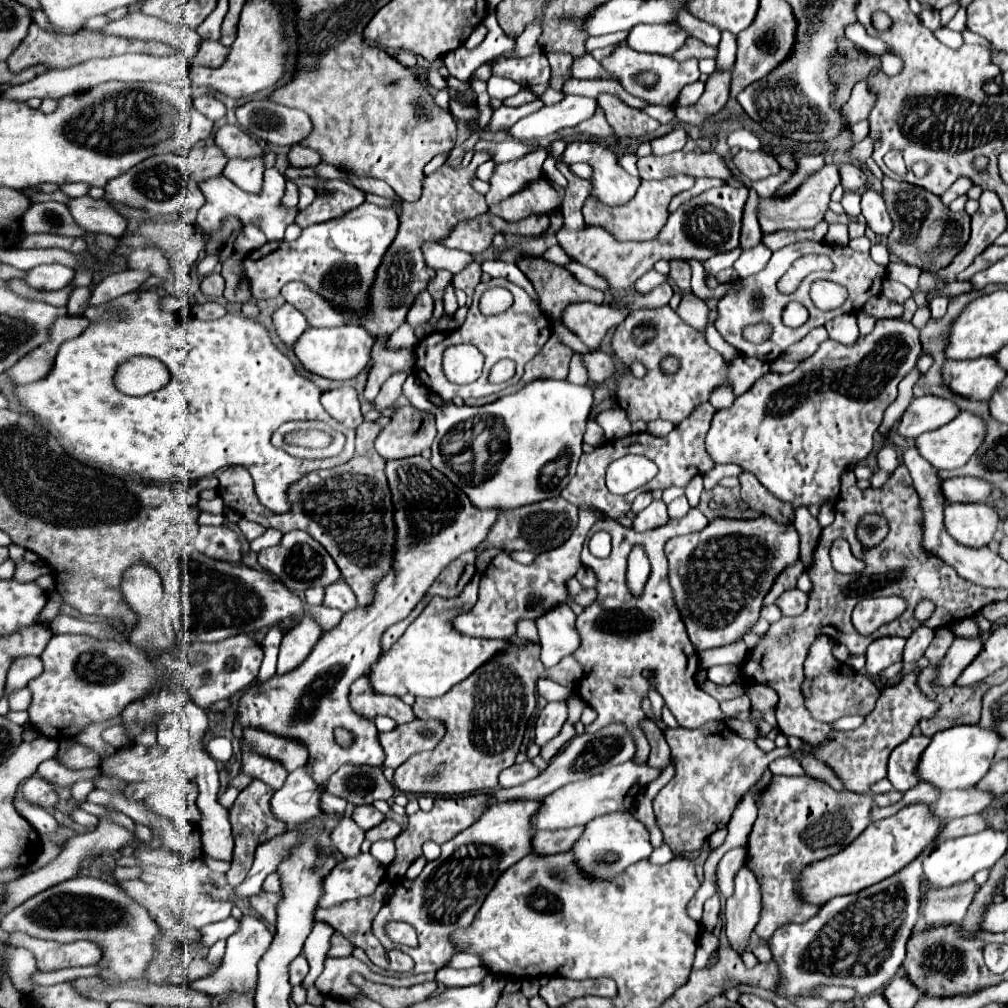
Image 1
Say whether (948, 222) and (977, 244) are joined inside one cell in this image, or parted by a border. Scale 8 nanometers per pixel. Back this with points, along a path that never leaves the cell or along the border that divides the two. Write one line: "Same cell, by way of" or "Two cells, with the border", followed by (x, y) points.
Two cells, with the border (922, 272), (938, 272), (938, 270), (943, 270), (951, 265), (953, 259), (963, 250), (963, 247), (965, 247), (970, 239), (970, 216)

